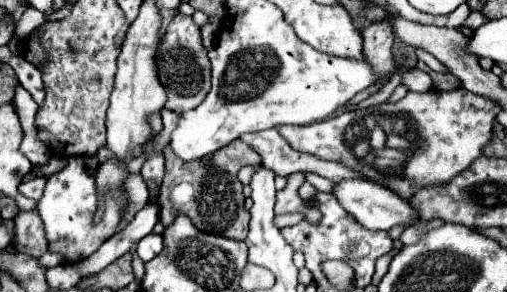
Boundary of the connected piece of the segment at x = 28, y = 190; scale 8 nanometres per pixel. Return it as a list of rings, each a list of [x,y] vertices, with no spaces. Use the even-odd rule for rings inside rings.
[[[36,177],[36,179],[30,179],[30,181],[20,183],[20,185],[18,185],[18,191],[20,191],[24,197],[30,197],[30,199],[38,201],[38,199],[42,197],[44,183],[46,183],[46,179],[44,179],[44,177]]]

